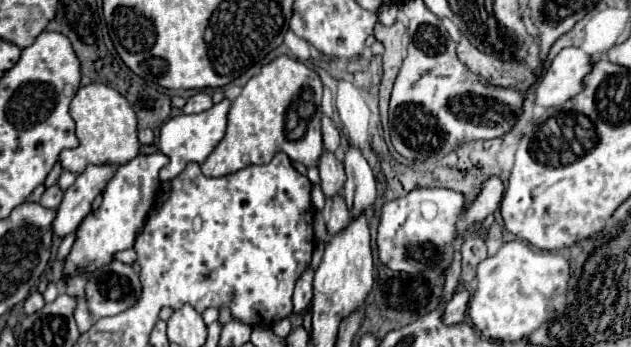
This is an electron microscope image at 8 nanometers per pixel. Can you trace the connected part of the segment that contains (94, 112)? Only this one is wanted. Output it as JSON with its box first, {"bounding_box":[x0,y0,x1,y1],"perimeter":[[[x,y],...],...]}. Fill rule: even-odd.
{"bounding_box":[59,84,139,174],"perimeter":[[[89,84],[79,88],[71,102],[71,118],[77,124],[79,146],[75,150],[61,152],[59,162],[65,170],[81,174],[89,164],[127,164],[139,154],[137,116],[117,90],[105,84]]]}

